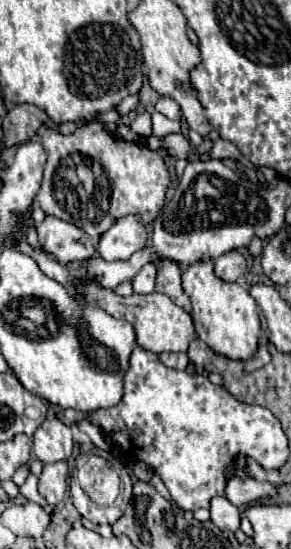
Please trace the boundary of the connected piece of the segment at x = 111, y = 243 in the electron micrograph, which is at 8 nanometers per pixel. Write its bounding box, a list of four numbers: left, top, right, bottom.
[98,216,146,262]

